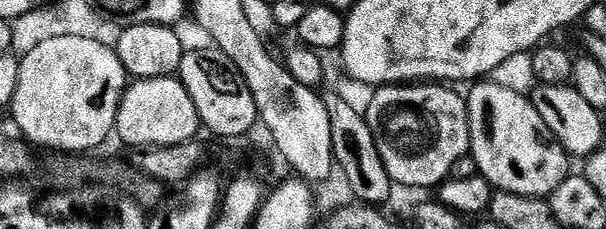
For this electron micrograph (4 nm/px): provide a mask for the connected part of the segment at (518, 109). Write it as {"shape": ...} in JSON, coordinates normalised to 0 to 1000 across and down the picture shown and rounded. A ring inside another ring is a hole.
{"shape":[[[789,354],[781,367],[776,415],[767,419],[772,511],[776,515],[776,655],[781,677],[789,760],[807,790],[810,817],[851,843],[853,852],[878,852],[883,860],[906,860],[927,795],[942,760],[942,681],[924,633],[924,616],[898,546],[898,511],[884,493],[880,445],[868,432],[855,397],[833,380],[828,362],[809,362],[815,354]]]}

